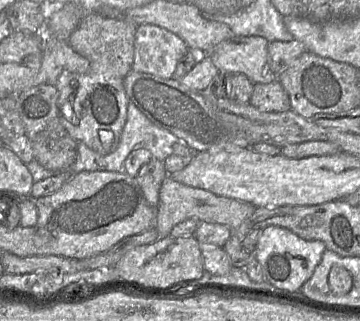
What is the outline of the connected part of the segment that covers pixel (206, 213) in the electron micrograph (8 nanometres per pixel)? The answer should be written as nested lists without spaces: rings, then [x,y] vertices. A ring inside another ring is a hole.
[[[169,175],[162,182],[159,195],[155,228],[160,238],[169,236],[174,226],[190,218],[196,218],[202,222],[223,224],[234,230],[249,218],[256,209],[250,203],[221,197],[208,190],[187,186]]]

